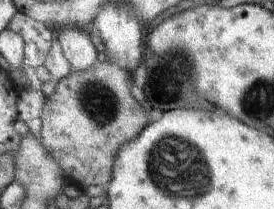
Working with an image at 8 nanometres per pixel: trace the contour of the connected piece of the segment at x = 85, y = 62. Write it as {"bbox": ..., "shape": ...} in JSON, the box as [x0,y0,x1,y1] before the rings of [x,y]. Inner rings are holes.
{"bbox":[59,27,99,72],"shape":[[[67,27],[59,31],[59,40],[72,72],[86,71],[99,65],[99,54],[89,38],[89,31]]]}

